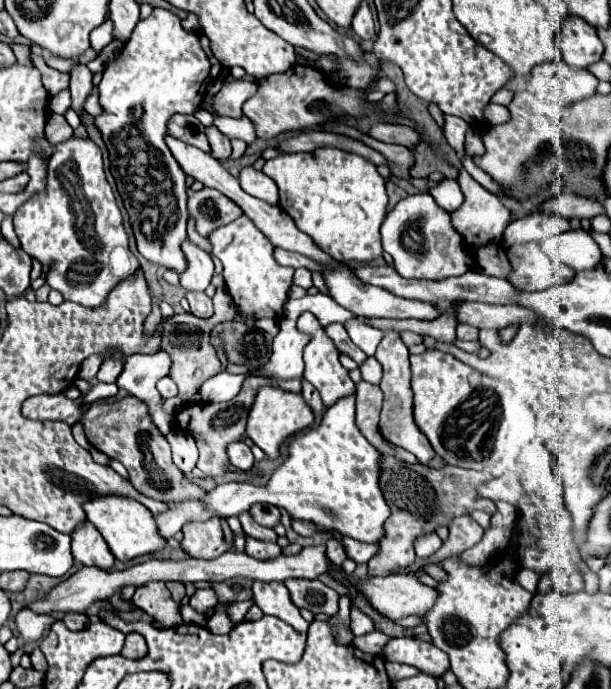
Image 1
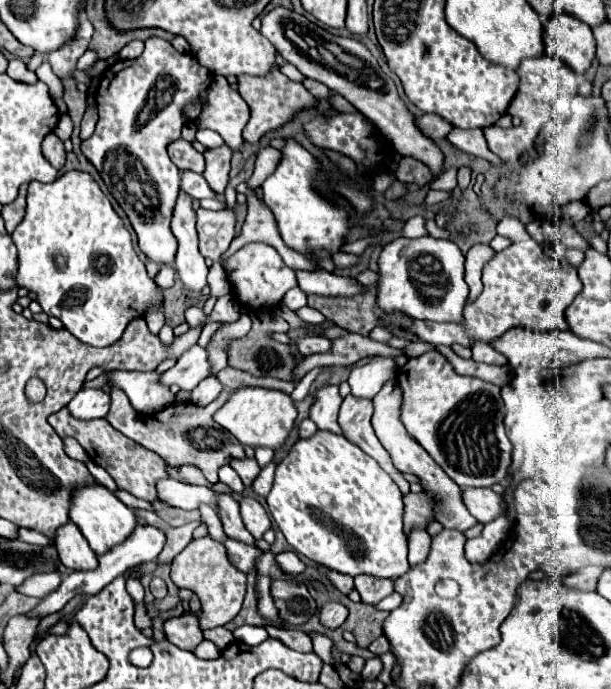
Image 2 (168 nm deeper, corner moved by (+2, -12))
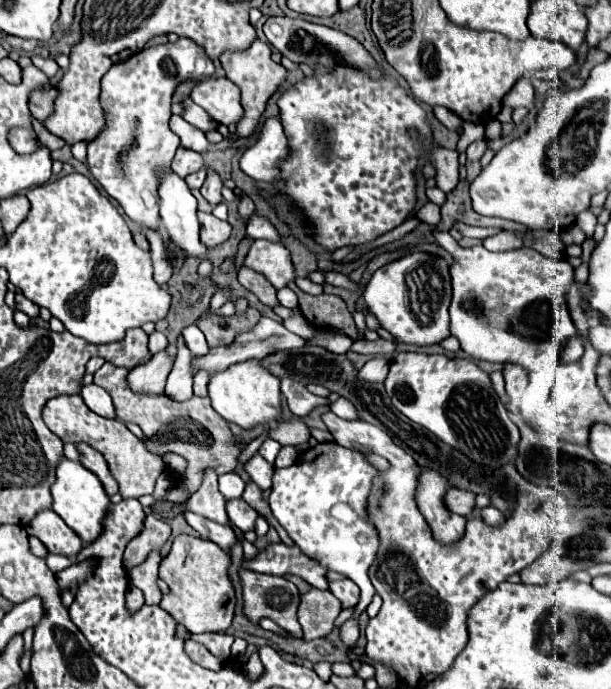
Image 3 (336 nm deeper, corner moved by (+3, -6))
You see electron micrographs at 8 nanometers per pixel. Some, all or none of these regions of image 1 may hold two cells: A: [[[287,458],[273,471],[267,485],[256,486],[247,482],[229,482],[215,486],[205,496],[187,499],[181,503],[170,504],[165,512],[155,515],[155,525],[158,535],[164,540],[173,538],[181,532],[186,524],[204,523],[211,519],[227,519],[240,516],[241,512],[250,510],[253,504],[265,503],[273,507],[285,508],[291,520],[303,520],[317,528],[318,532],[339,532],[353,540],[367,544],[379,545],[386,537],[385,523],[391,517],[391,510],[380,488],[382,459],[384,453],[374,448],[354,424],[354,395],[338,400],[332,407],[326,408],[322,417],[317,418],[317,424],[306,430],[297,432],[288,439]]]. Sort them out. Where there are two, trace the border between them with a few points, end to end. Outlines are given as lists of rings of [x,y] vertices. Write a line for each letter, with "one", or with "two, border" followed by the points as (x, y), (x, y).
A: one

